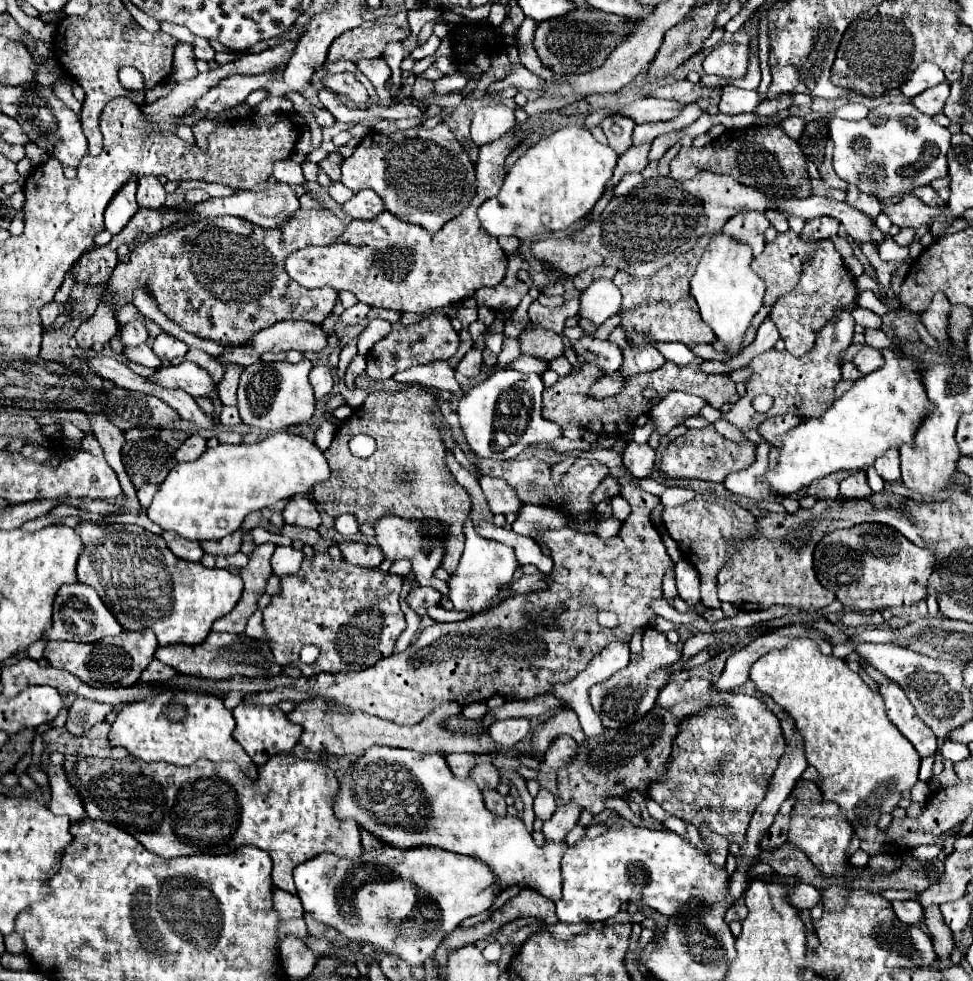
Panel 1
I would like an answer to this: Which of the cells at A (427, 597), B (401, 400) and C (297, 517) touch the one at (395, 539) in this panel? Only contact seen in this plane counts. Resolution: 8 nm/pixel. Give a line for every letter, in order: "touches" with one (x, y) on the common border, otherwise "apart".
A: touches (432, 588)
B: touches (421, 519)
C: apart

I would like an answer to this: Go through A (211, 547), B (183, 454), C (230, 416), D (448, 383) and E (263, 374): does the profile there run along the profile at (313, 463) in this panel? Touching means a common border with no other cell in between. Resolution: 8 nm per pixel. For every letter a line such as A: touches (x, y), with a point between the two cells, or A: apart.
A: touches (219, 538)
B: touches (194, 460)
C: apart
D: apart
E: touches (275, 431)

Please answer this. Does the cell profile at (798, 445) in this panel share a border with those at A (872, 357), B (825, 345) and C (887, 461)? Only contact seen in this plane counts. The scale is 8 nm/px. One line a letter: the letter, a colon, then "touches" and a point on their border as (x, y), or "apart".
A: touches (877, 368)
B: touches (821, 414)
C: touches (884, 453)

